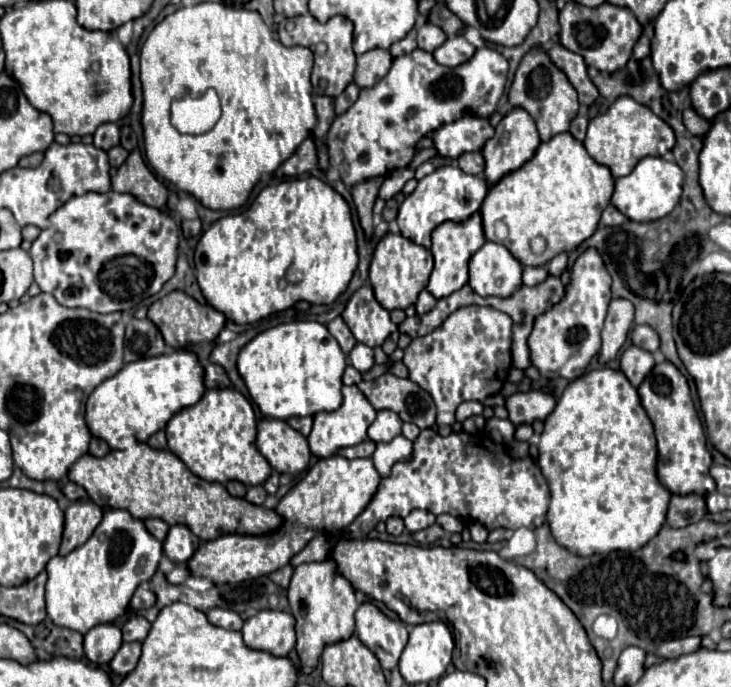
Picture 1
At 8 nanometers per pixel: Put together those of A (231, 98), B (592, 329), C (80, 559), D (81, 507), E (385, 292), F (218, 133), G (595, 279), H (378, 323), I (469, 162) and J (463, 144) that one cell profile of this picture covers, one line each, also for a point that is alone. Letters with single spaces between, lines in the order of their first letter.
A F
B G
C
D
E
H
I
J

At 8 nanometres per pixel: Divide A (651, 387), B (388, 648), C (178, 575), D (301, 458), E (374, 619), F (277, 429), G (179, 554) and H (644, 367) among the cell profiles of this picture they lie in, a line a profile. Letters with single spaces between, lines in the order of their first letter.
A
B E
C
D F
G
H

